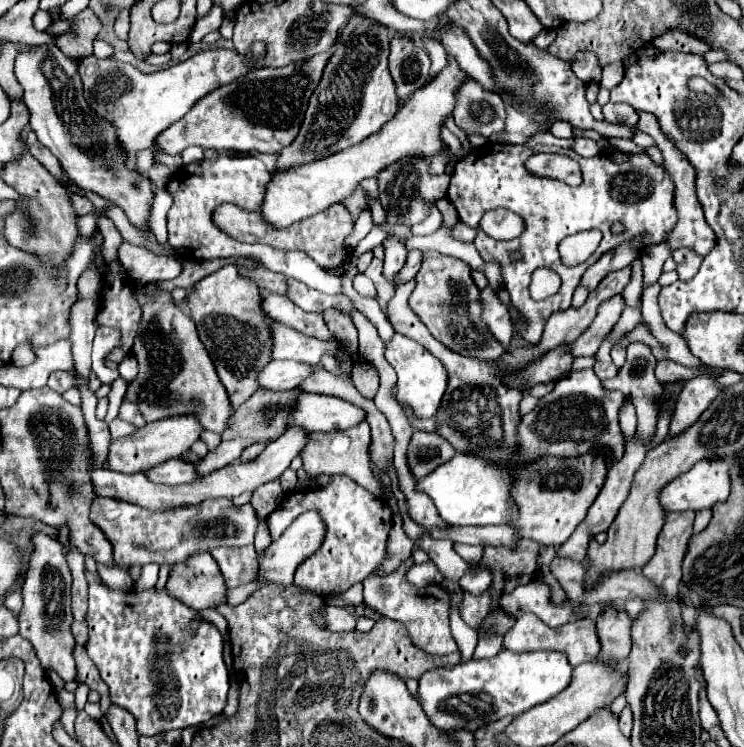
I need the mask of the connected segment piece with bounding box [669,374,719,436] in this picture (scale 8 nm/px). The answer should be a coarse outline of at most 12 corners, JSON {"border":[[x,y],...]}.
{"border":[[715,376],[685,382],[669,436],[695,424],[719,394]]}

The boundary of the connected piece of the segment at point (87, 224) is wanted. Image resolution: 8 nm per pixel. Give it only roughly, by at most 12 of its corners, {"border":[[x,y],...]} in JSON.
{"border":[[93,210],[79,216],[79,230],[83,238],[93,238],[99,228],[97,220],[105,212]]}

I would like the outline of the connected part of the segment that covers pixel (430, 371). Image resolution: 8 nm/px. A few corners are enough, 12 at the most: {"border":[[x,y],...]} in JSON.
{"border":[[403,334],[387,344],[397,402],[435,416],[447,388],[443,364]]}

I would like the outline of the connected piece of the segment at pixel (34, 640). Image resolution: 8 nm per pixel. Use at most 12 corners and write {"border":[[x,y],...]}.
{"border":[[35,532],[19,634],[43,668],[75,680],[71,572]]}

